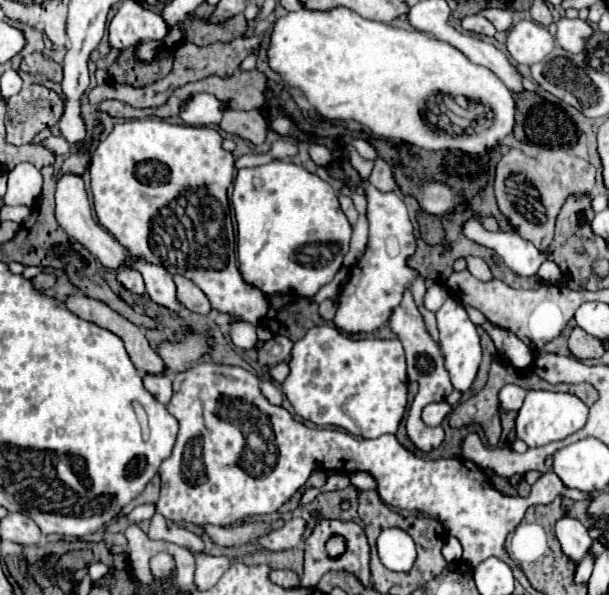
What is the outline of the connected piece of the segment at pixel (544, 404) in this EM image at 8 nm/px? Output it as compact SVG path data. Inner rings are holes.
M527 391L523 407L515 419L515 437L525 441L529 447L547 445L553 441L563 441L565 437L579 431L587 421L587 405L571 393L553 391Z

